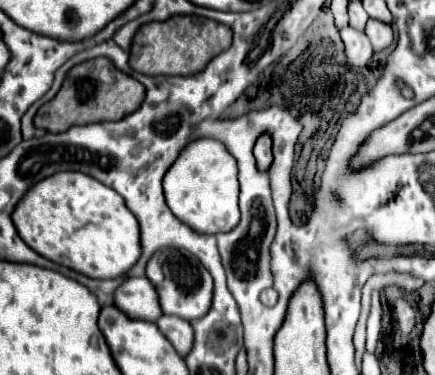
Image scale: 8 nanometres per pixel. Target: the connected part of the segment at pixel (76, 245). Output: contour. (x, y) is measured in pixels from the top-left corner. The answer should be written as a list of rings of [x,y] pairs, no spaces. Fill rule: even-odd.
[[[57,173],[45,181],[39,181],[33,189],[29,189],[21,205],[17,205],[13,223],[21,239],[25,239],[39,255],[73,271],[79,271],[91,279],[125,277],[143,255],[141,227],[131,209],[125,205],[125,199],[111,187],[97,183],[93,177],[83,173]]]

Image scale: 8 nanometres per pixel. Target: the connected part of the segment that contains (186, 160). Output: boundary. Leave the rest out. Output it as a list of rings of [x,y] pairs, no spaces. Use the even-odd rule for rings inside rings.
[[[199,139],[191,143],[187,151],[181,153],[183,155],[173,163],[163,181],[165,199],[171,213],[201,235],[229,233],[241,221],[237,205],[239,183],[235,157],[229,155],[225,145],[213,139]]]

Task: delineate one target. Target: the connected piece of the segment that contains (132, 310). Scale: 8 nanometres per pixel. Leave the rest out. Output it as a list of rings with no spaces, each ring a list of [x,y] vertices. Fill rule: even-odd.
[[[127,277],[125,283],[115,291],[115,305],[133,319],[155,323],[163,311],[157,289],[149,279]]]

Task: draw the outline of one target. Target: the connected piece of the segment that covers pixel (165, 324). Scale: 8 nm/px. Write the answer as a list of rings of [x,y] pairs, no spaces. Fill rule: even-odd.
[[[163,315],[161,321],[157,321],[157,327],[173,343],[173,347],[177,349],[177,353],[181,353],[181,357],[185,357],[193,349],[195,333],[187,321],[181,321],[179,317]]]

